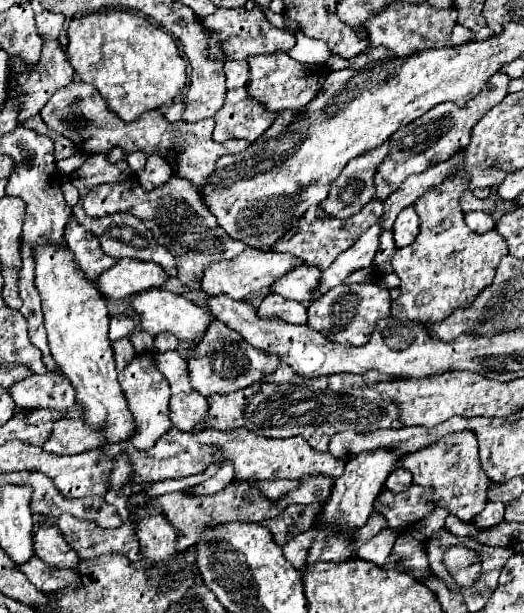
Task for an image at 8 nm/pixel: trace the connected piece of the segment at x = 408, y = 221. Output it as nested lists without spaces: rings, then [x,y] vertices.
[[[408,205],[406,209],[402,209],[394,221],[394,243],[396,247],[406,247],[410,245],[416,235],[418,235],[418,215],[414,205]]]

